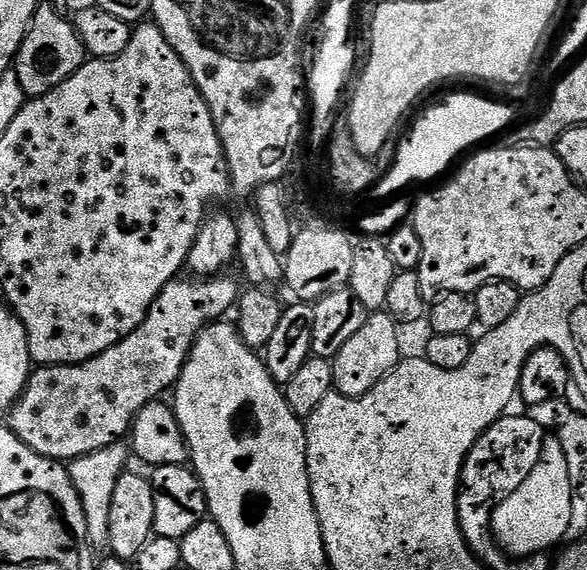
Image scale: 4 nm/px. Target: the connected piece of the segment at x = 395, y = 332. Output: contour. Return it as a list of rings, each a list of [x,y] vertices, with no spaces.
[[[381,310],[371,313],[366,318],[362,330],[358,330],[358,334],[353,334],[346,341],[346,346],[342,346],[342,350],[338,350],[338,354],[333,358],[333,389],[341,396],[351,397],[361,396],[374,390],[374,386],[378,386],[378,382],[382,382],[386,374],[394,371],[402,359],[399,331],[401,332],[401,329],[396,319],[388,311]]]

